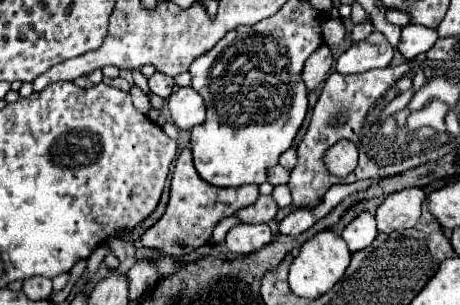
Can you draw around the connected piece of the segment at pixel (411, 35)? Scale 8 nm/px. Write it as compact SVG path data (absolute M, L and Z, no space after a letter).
M405 25L401 29L401 41L397 45L397 49L401 51L401 55L405 59L413 59L419 53L427 53L435 41L439 39L435 29L429 27L421 27L421 25Z

